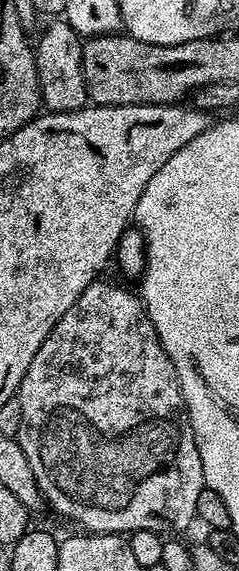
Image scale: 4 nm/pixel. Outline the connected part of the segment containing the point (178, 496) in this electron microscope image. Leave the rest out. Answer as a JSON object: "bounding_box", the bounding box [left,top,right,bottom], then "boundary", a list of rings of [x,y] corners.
{"bounding_box":[16,279,206,534],"boundary":[[[105,279],[95,280],[80,298],[76,298],[76,306],[52,326],[48,338],[44,338],[44,346],[36,350],[36,358],[32,358],[32,366],[28,366],[28,374],[24,374],[22,385],[16,393],[20,402],[20,430],[16,437],[28,458],[39,490],[49,507],[54,507],[62,516],[83,524],[90,534],[129,534],[136,530],[152,530],[159,534],[171,524],[174,528],[186,528],[196,520],[196,498],[200,498],[206,479],[202,473],[200,450],[196,450],[196,438],[192,434],[192,422],[188,418],[186,403],[182,397],[182,387],[178,381],[176,370],[158,341],[156,330],[148,318],[146,308],[141,299],[134,296],[126,288],[117,288],[114,284],[105,284]]]}

